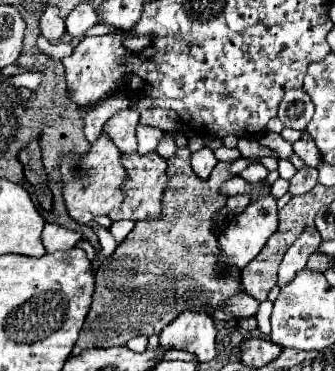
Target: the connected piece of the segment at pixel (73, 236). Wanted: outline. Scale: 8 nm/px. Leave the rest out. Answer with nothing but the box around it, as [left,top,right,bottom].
[43,225,83,253]

